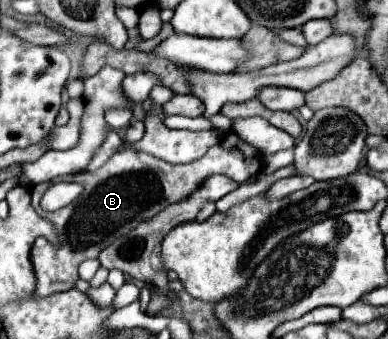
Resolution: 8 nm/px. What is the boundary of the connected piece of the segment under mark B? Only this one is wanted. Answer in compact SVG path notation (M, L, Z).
M234 133L224 135L224 139L218 145L210 147L202 159L192 161L188 165L172 165L154 155L128 147L126 151L118 151L116 155L112 155L110 161L106 161L106 165L102 165L102 169L94 173L82 171L76 175L66 175L62 181L82 183L84 193L72 205L56 213L46 213L38 205L48 183L34 185L30 189L32 205L42 219L54 223L60 243L58 247L54 247L46 237L38 237L32 247L32 261L38 277L36 293L42 297L52 295L56 291L72 289L78 281L78 265L82 261L96 259L102 249L112 245L118 237L130 233L130 229L134 229L138 223L152 219L168 205L190 197L190 193L194 193L194 189L198 189L206 181L206 177L222 173L234 179L236 183L246 183L260 171L262 161L260 157L250 157L248 161L242 145L242 139L238 139Z

